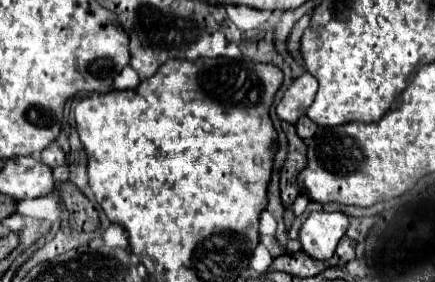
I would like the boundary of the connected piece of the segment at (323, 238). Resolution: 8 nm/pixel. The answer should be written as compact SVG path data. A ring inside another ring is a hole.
M322 210L312 212L304 220L304 224L300 228L300 244L302 244L302 250L308 256L312 256L314 260L328 260L334 254L338 240L346 234L346 228L348 228L348 216L342 214L342 212L322 212Z

